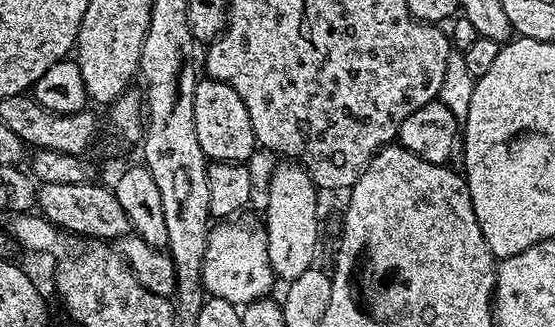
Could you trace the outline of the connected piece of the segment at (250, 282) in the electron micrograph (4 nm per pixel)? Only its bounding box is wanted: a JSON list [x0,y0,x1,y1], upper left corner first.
[201,221,275,305]

